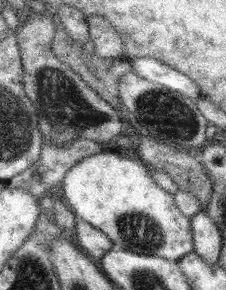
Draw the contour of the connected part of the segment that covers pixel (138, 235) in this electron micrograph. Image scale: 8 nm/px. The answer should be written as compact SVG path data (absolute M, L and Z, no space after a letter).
M102 151L85 156L72 165L60 182L57 194L64 201L75 218L84 220L104 233L118 249L148 256L161 256L166 260L178 260L192 252L192 231L190 219L175 208L173 195L159 188L151 176L151 169L144 165L134 152Z

